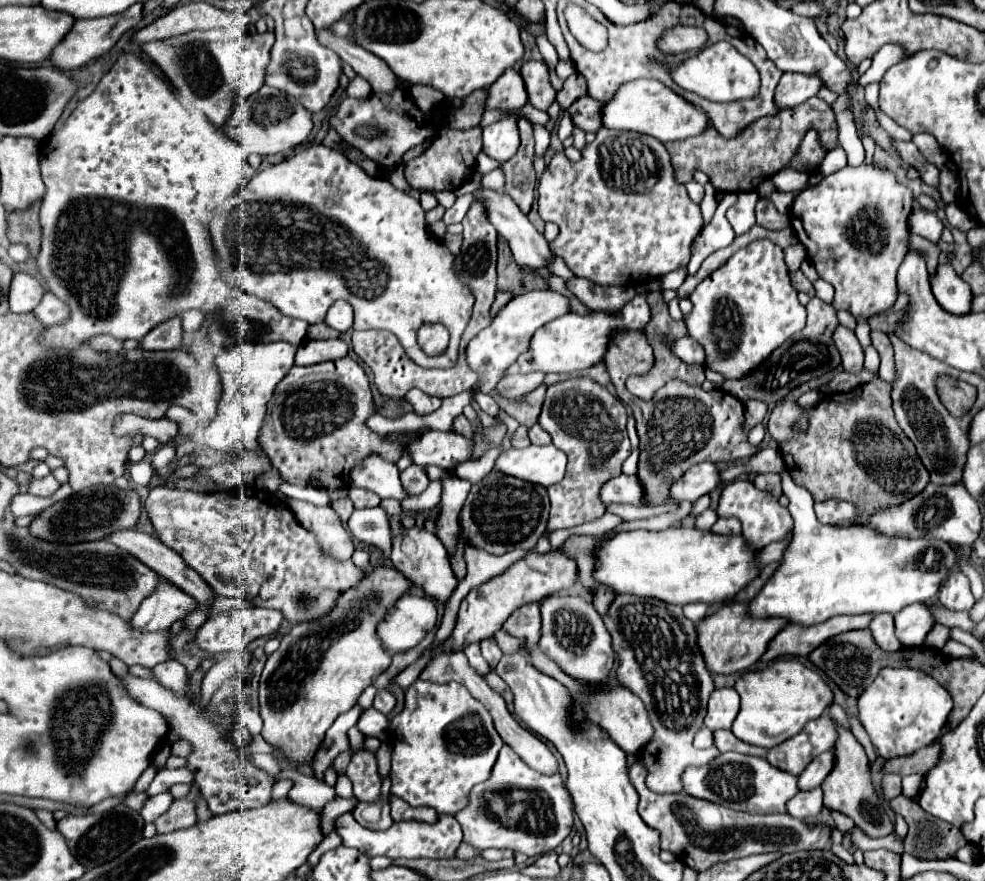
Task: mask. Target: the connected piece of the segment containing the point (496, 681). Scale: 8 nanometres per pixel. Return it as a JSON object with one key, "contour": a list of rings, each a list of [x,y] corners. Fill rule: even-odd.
{"contour":[[[489,673],[487,677],[485,677],[485,681],[487,681],[487,685],[491,687],[491,689],[495,689],[503,699],[505,699],[505,703],[507,703],[507,707],[509,707],[509,711],[513,711],[513,705],[511,705],[511,691],[507,689],[507,685],[505,685],[505,681],[497,675],[497,673]]]}

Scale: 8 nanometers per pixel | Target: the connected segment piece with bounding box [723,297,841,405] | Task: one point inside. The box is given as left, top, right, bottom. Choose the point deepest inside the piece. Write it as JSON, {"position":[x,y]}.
{"position":[811,353]}

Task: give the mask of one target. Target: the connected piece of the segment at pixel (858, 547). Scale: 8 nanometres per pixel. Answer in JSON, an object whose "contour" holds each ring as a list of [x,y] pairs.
{"contour":[[[781,473],[781,483],[783,493],[789,499],[795,529],[781,565],[747,605],[747,613],[755,619],[779,617],[791,625],[811,627],[837,615],[895,615],[911,603],[925,603],[933,599],[947,577],[945,567],[955,567],[957,563],[953,549],[943,541],[935,541],[933,545],[929,541],[923,545],[923,541],[911,539],[891,541],[867,527],[819,525],[811,493],[805,487],[795,485],[789,473]]]}

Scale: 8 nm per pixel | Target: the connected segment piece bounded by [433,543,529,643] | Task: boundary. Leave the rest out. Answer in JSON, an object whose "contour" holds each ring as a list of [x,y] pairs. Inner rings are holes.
{"contour":[[[465,543],[463,559],[465,559],[465,565],[467,565],[467,575],[465,575],[465,579],[459,581],[457,589],[449,597],[447,607],[445,607],[445,615],[443,615],[443,621],[441,621],[441,627],[437,629],[437,635],[435,635],[433,643],[441,643],[453,631],[459,605],[467,597],[467,593],[471,589],[475,589],[475,587],[487,583],[489,579],[501,575],[509,565],[517,563],[527,553],[529,553],[527,549],[513,549],[513,551],[505,553],[505,555],[501,555],[501,557],[495,557],[495,555],[483,551],[483,549],[473,547],[471,543]]]}

